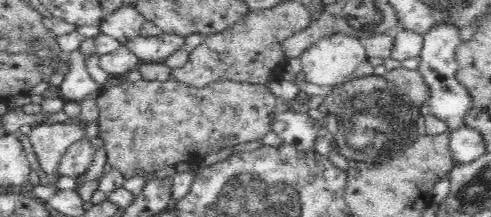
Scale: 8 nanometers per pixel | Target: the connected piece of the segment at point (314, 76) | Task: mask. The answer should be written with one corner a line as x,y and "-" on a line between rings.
333,34
309,46
300,55
300,65
309,83
335,87
345,83
368,58
360,37

